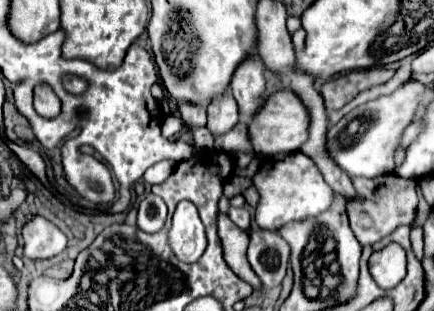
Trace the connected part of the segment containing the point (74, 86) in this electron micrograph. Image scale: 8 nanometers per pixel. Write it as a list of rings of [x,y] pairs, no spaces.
[[[63,76],[63,86],[65,86],[65,90],[71,92],[71,94],[83,94],[83,92],[87,90],[85,80],[81,80],[81,78],[77,78],[77,76]]]

